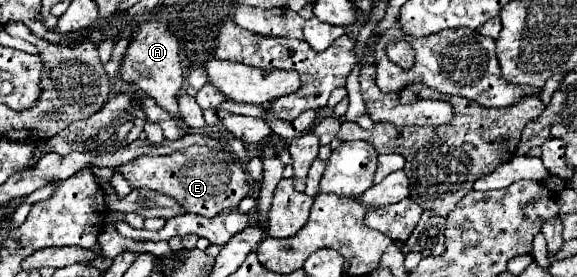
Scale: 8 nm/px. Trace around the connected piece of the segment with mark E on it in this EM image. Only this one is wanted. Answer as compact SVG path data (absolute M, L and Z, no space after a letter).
M192 146L170 156L140 156L118 170L126 176L132 188L150 188L174 196L188 212L206 218L214 218L220 212L238 206L238 202L250 192L246 170L232 158L232 154L208 146Z

